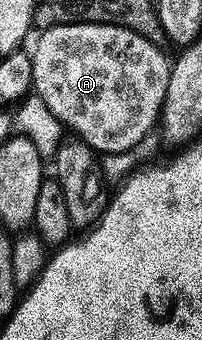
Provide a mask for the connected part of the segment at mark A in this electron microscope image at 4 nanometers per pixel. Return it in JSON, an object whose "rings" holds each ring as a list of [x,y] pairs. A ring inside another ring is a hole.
{"rings":[[[70,24],[60,25],[53,28],[51,31],[41,32],[42,40],[38,43],[38,48],[33,48],[32,54],[34,57],[34,90],[33,94],[43,99],[45,105],[51,113],[57,117],[61,126],[67,132],[73,133],[83,143],[87,143],[89,147],[99,156],[107,157],[106,155],[126,155],[133,147],[138,147],[150,135],[150,130],[159,126],[162,117],[162,106],[166,100],[168,93],[168,81],[170,80],[171,60],[166,60],[166,55],[161,46],[157,43],[150,43],[142,36],[138,36],[134,32],[129,32],[128,29],[116,28],[112,25],[104,24]]]}

